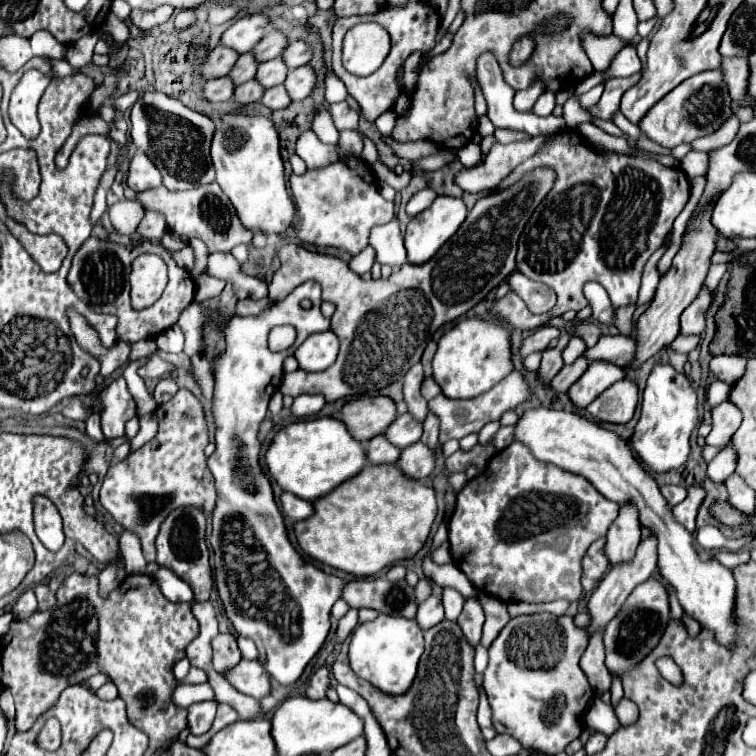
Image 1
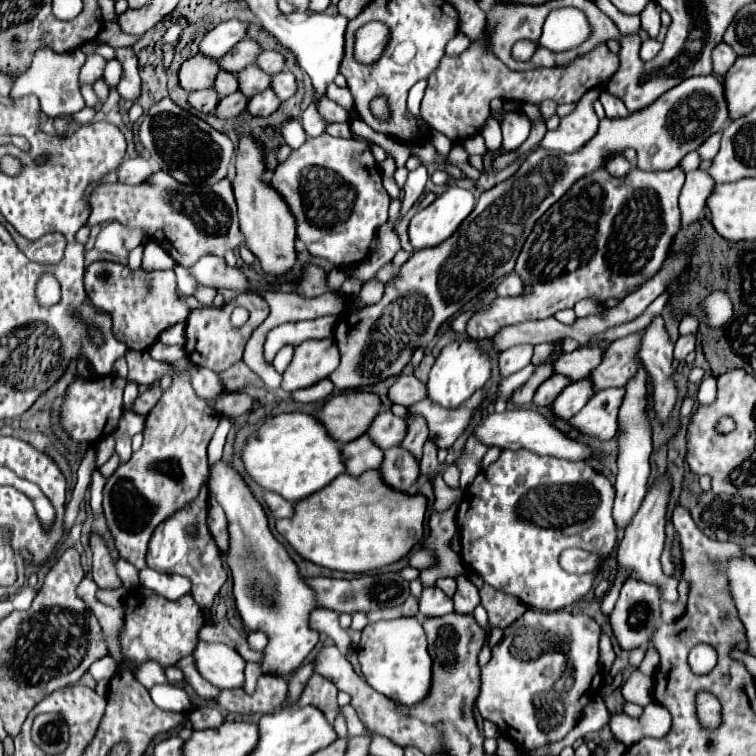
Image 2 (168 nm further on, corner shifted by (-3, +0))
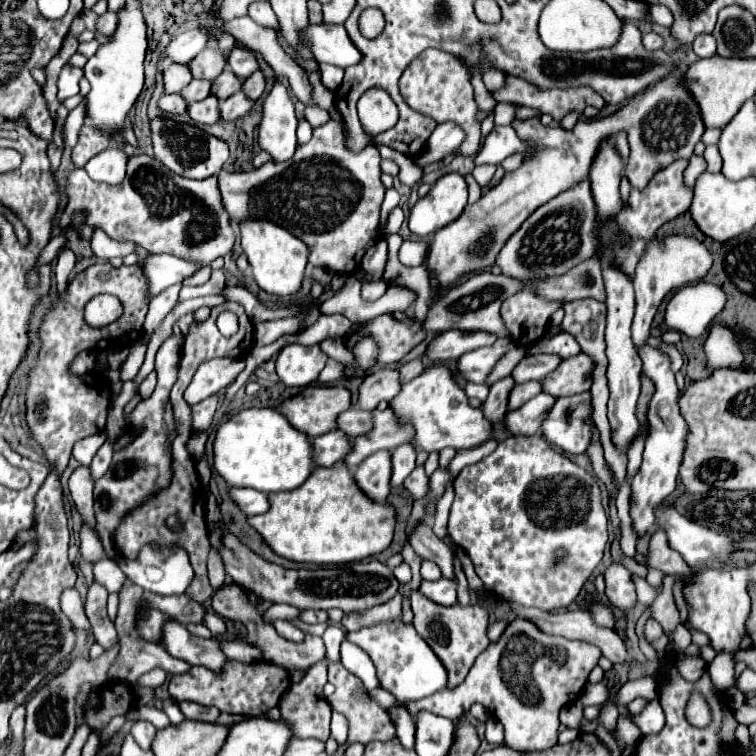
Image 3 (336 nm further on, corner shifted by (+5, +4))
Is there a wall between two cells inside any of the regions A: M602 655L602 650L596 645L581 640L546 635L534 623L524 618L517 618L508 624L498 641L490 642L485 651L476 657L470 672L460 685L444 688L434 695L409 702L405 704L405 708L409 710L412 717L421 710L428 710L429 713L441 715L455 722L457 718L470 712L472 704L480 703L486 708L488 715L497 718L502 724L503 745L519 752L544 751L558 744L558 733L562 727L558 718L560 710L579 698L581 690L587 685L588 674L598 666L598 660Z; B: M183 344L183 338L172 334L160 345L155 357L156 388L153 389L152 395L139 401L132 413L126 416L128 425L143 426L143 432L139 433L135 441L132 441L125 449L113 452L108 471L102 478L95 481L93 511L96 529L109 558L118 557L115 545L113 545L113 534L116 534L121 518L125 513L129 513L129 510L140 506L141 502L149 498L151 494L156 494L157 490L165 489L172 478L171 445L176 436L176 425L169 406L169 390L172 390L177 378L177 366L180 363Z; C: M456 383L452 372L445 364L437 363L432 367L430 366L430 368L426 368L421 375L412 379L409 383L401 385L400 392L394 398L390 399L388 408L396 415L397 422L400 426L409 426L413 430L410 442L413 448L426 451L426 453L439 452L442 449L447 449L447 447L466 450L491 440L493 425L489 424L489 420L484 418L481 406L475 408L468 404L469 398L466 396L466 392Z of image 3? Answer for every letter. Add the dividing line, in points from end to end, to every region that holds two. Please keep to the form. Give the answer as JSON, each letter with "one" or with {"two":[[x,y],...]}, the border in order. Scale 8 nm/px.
{"A":"one","B":"one","C":"one"}

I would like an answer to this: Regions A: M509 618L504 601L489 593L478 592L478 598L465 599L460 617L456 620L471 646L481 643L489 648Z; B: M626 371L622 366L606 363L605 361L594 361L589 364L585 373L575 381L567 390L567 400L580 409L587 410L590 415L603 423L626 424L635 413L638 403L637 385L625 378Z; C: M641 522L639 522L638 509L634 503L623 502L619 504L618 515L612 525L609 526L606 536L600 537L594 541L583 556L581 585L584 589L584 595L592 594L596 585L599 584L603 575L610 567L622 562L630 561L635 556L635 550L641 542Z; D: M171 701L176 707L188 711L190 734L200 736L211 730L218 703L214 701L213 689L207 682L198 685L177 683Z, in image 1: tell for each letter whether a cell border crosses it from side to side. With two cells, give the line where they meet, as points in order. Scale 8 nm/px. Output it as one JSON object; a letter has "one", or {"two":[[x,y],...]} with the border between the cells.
{"A":{"two":[[478,598],[477,600],[484,615],[480,642]]},"B":{"two":[[624,378],[616,380],[605,388],[586,408]]},"C":{"two":[[606,536],[604,553],[610,566]]},"D":{"two":[[213,700],[207,699],[194,702],[186,710]]}}

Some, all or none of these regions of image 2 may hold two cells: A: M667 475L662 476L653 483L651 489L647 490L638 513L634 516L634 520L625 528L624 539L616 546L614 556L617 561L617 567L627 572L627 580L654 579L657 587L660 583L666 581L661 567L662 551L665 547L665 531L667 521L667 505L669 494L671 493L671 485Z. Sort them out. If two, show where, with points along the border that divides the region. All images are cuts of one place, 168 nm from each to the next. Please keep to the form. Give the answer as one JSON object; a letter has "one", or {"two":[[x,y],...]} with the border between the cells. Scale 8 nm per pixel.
{"A":"one"}

